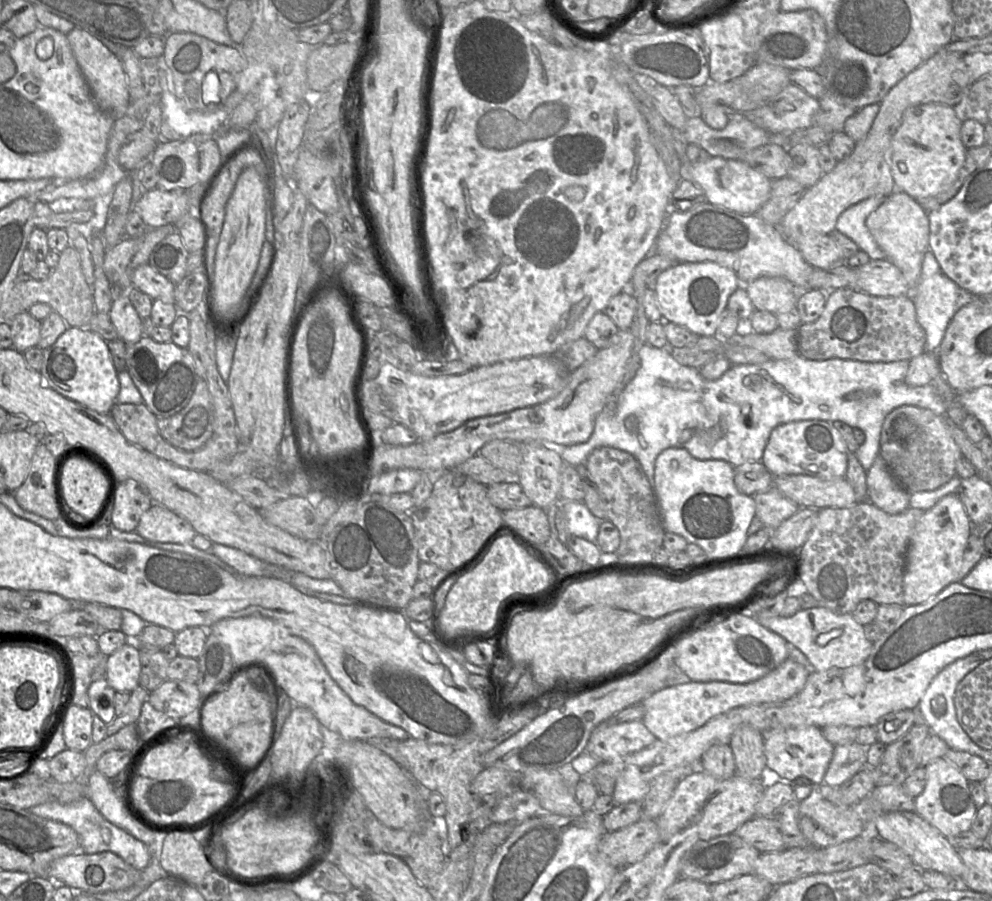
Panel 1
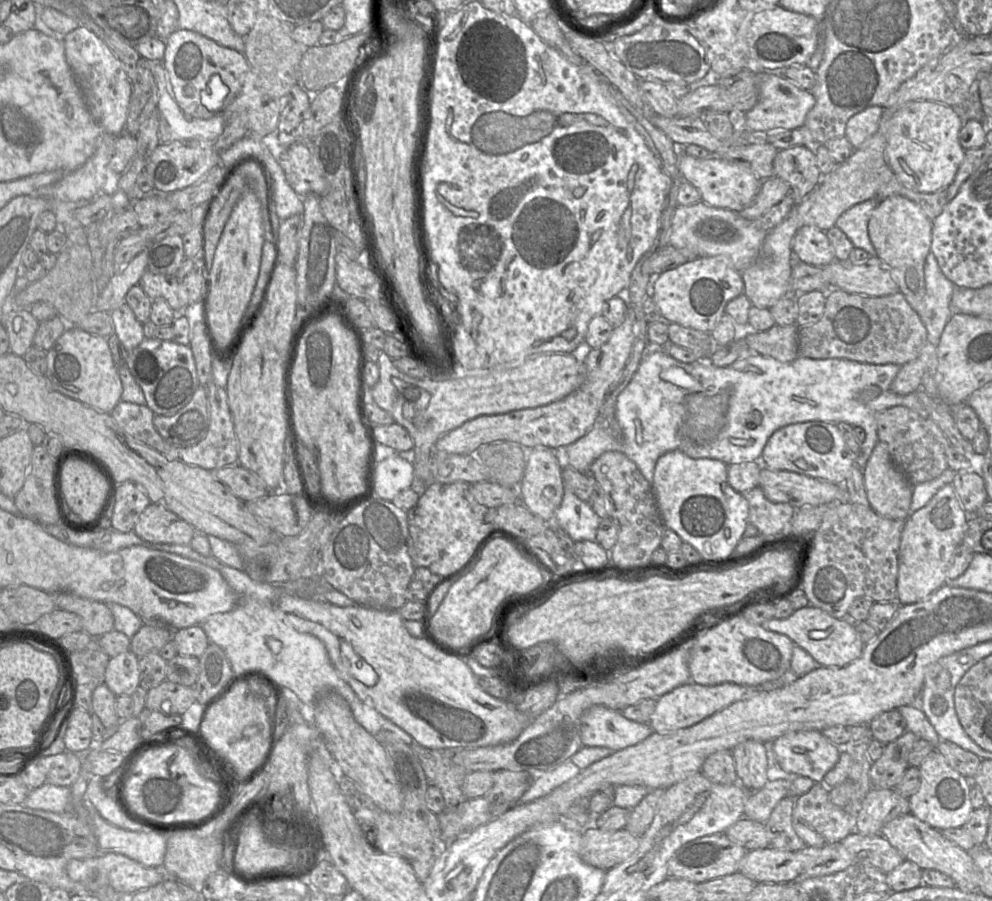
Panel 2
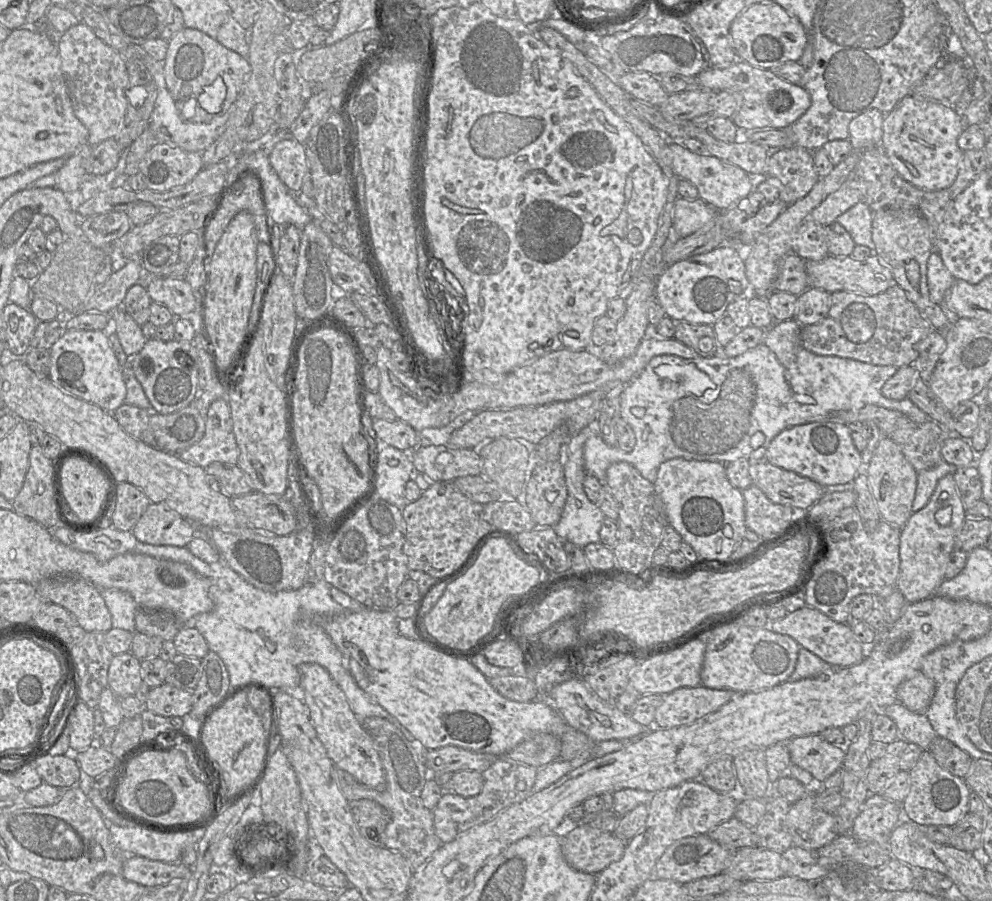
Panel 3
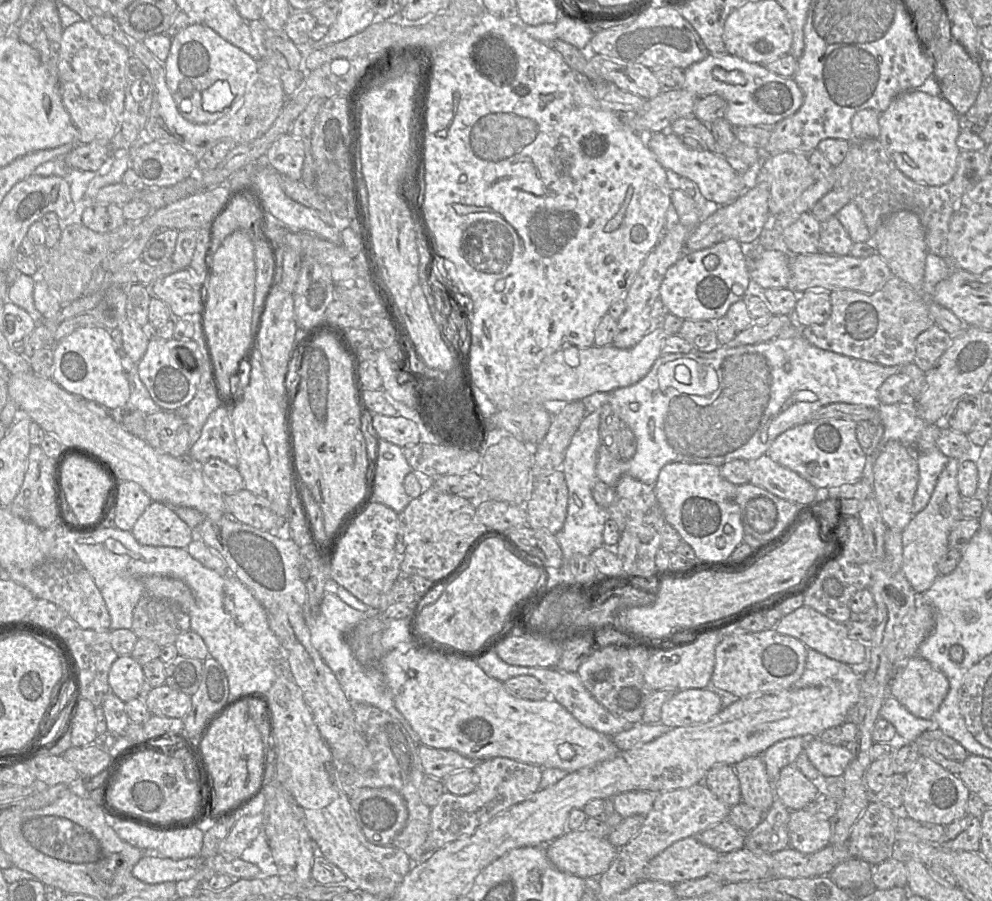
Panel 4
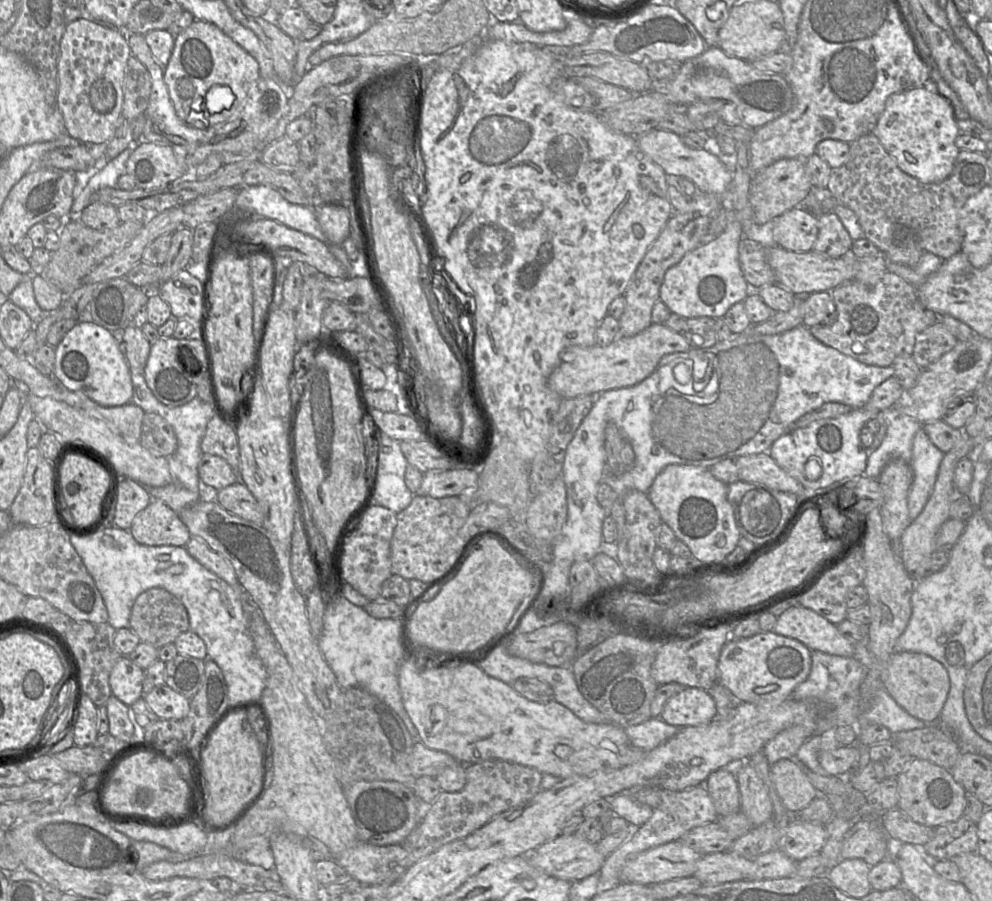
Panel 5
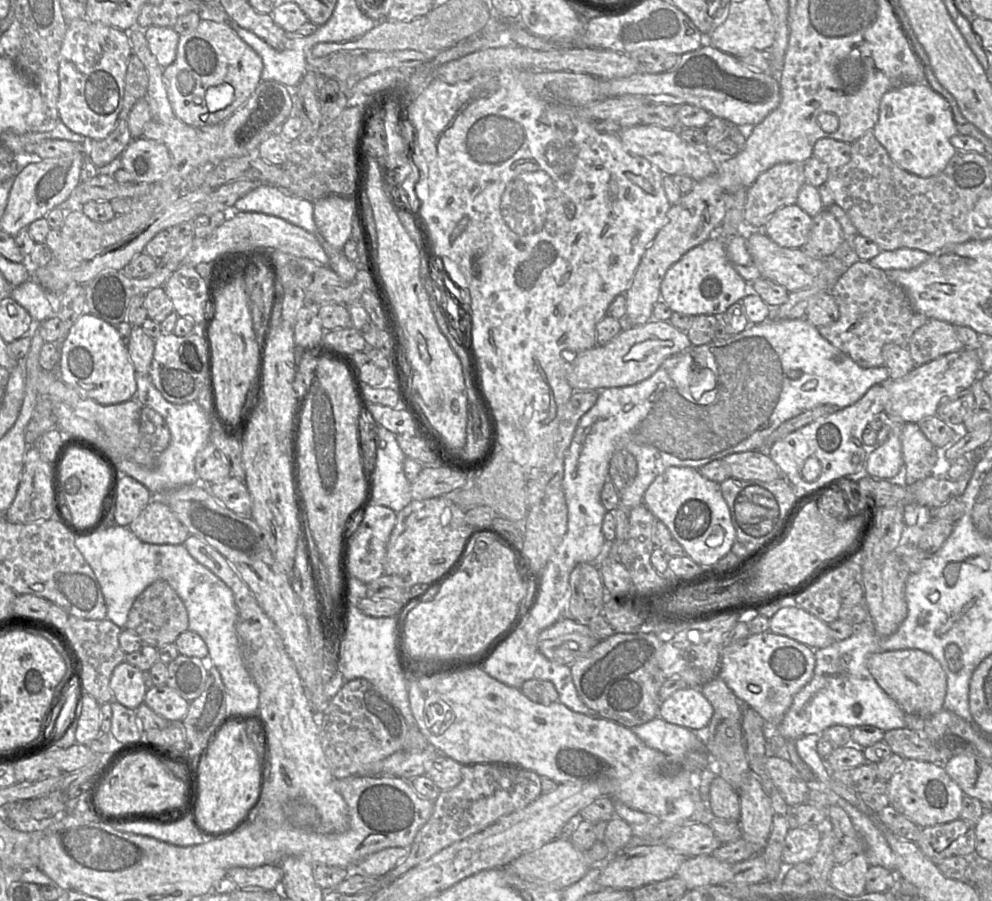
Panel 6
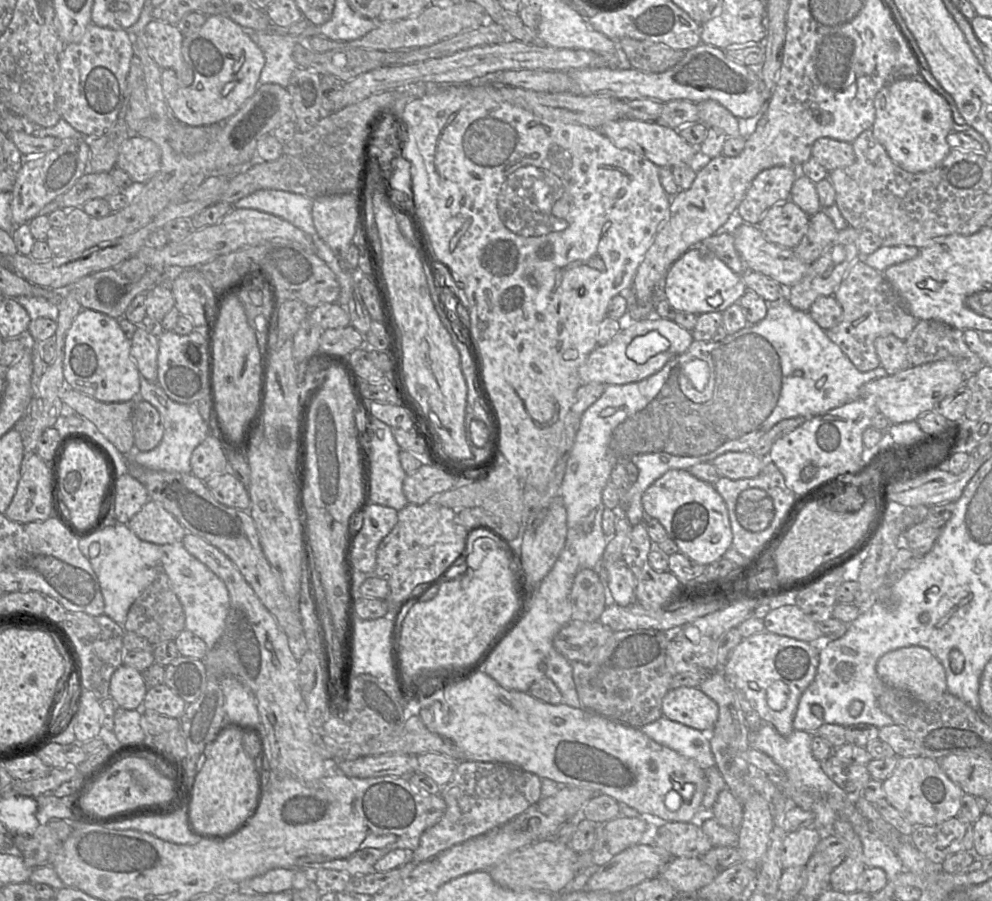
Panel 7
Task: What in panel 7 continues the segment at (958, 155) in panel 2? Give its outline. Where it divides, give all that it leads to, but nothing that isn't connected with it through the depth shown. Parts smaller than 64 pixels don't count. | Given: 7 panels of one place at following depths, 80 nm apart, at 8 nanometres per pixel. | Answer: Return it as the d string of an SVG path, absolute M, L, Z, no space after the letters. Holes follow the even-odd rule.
M920 71L917 77L904 77L896 79L884 87L880 89L880 91L876 94L874 99L874 106L875 106L875 121L872 125L872 134L874 138L884 147L886 152L888 153L889 157L899 165L904 170L911 172L911 173L918 173L918 172L926 172L935 169L940 163L945 159L948 153L951 150L950 145L948 144L946 137L947 135L953 131L953 114L951 108L946 101L946 99L937 93L921 76Z

